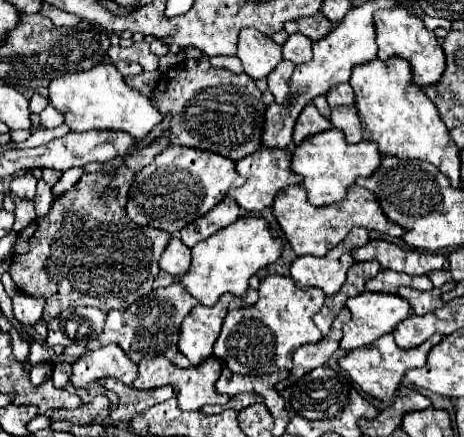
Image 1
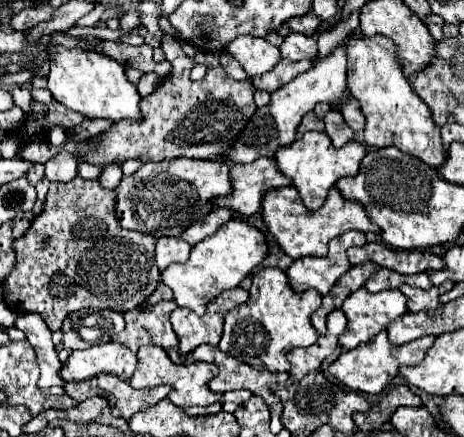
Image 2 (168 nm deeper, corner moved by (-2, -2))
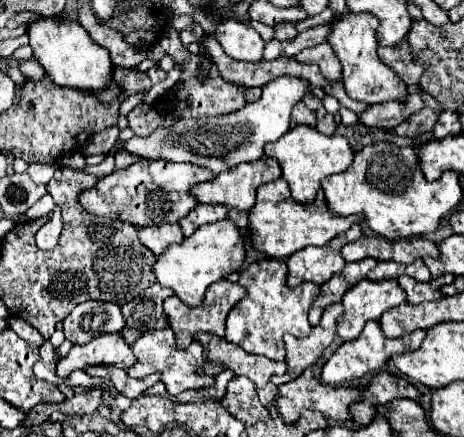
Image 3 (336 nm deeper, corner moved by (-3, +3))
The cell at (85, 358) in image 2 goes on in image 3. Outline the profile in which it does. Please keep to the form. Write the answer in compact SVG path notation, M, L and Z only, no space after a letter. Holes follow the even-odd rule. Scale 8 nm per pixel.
M99 334L87 344L75 344L67 356L57 362L57 376L69 376L73 370L85 370L87 366L117 366L131 368L135 356L121 334Z

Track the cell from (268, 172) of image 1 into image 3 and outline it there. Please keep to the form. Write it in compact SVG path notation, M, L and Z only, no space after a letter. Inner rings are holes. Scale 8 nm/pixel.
M261 158L255 162L247 162L241 166L235 166L235 170L227 170L223 174L217 174L213 180L203 182L193 186L191 196L199 202L199 204L223 204L227 208L237 208L237 210L251 210L255 204L255 190L259 184L265 182L273 182L281 178L281 168L277 160L271 158Z

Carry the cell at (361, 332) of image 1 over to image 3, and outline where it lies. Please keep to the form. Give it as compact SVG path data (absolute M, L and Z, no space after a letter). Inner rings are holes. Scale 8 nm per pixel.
M365 278L355 284L343 296L343 314L337 320L337 334L343 340L355 340L369 320L379 320L379 316L405 302L405 290L397 280L371 282Z

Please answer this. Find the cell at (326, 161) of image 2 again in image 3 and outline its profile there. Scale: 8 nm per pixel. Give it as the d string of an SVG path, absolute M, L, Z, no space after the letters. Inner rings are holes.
M297 126L283 134L277 142L265 146L265 156L275 158L281 166L281 178L289 184L291 196L301 202L309 204L315 200L317 190L321 188L321 180L339 172L345 172L353 162L353 148L343 136L323 136L311 126Z

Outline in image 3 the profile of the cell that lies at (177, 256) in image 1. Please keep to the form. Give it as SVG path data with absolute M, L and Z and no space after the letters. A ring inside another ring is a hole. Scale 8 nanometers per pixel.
M155 224L139 230L139 240L147 246L155 256L159 256L169 244L179 244L183 240L183 232L177 224Z

